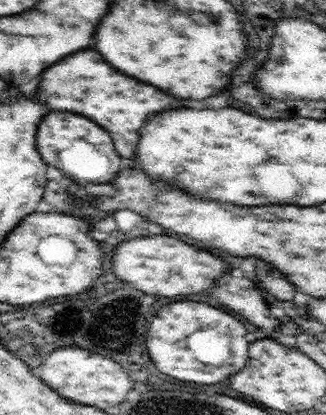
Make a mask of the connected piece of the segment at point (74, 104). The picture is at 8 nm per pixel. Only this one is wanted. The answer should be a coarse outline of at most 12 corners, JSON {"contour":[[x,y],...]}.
{"contour":[[85,48],[41,76],[39,98],[103,126],[135,156],[147,112],[179,98]]}

